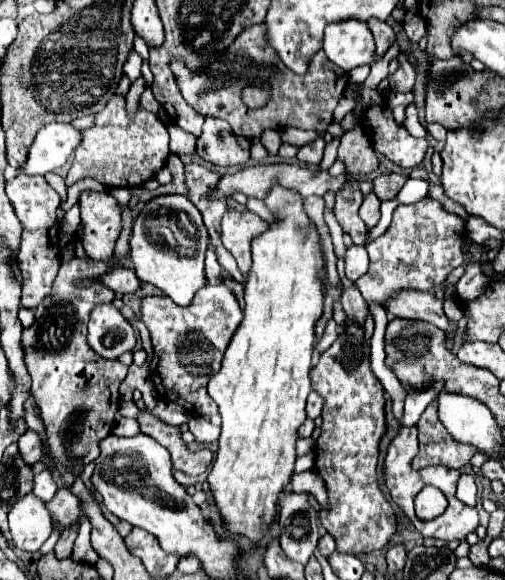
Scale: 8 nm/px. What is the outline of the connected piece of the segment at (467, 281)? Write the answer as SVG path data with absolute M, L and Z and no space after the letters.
M473 263L467 267L465 275L457 281L457 295L461 297L463 303L469 303L469 301L477 299L477 295L481 295L481 291L485 291L487 283L489 283L489 279L481 273L479 263Z

